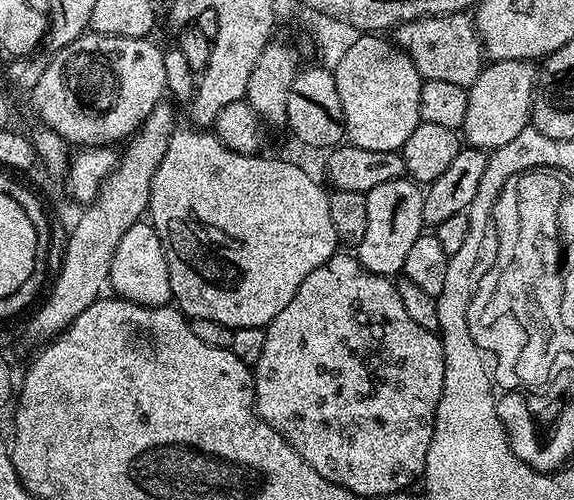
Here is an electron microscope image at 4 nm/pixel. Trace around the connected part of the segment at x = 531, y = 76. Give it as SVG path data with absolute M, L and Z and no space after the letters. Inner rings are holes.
M516 59L490 61L482 68L468 90L468 111L464 114L464 123L460 130L469 148L483 151L499 149L514 136L520 135L520 131L528 128L538 74L534 61Z

